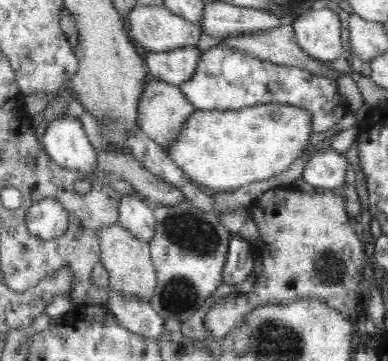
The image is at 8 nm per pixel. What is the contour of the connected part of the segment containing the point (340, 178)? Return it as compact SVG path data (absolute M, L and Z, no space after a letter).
M326 148L310 154L301 178L313 187L339 191L350 168L345 154Z

